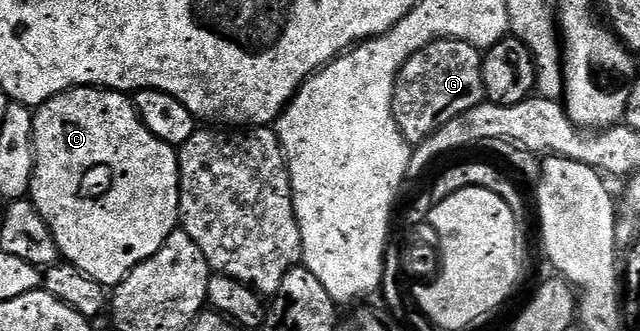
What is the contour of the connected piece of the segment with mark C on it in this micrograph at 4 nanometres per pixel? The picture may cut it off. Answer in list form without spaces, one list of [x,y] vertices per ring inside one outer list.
[[[76,86],[73,90],[65,90],[63,94],[57,94],[55,98],[50,98],[43,106],[34,110],[34,175],[28,198],[38,209],[40,216],[44,216],[58,245],[59,255],[76,268],[80,268],[80,272],[84,272],[92,280],[96,280],[107,288],[113,288],[126,279],[128,272],[132,272],[132,268],[136,268],[144,260],[148,260],[156,252],[160,252],[160,248],[166,243],[172,231],[179,229],[178,150],[164,140],[152,136],[152,132],[148,132],[133,101],[123,91],[103,90],[97,86]]]

